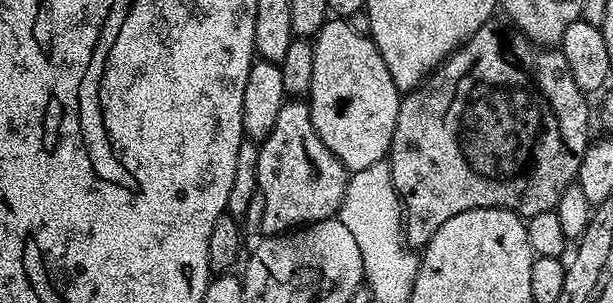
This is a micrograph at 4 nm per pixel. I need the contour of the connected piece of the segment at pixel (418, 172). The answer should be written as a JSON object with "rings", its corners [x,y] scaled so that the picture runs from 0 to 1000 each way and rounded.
{"rings":[[[803,59],[783,86],[682,287],[656,317],[633,538],[656,660],[662,802],[677,825],[693,818],[731,719],[757,693],[827,686],[853,719],[905,696],[920,627],[943,591],[956,479],[966,462],[958,307],[940,284],[915,165],[874,145],[814,66]]]}

